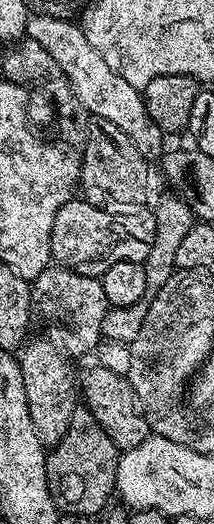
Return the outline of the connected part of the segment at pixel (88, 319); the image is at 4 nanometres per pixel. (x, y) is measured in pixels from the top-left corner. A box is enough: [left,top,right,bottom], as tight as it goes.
[31,263,111,359]

